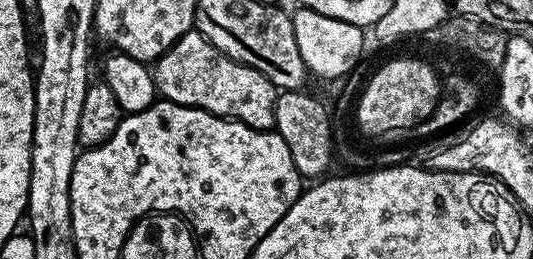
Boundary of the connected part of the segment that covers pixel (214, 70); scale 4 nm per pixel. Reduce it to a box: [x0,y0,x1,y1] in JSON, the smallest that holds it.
[155,31,278,131]

